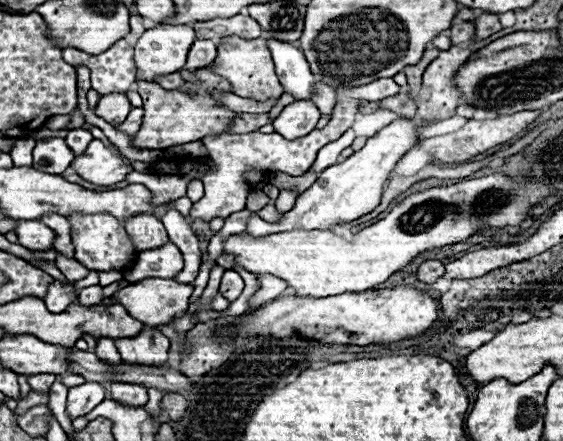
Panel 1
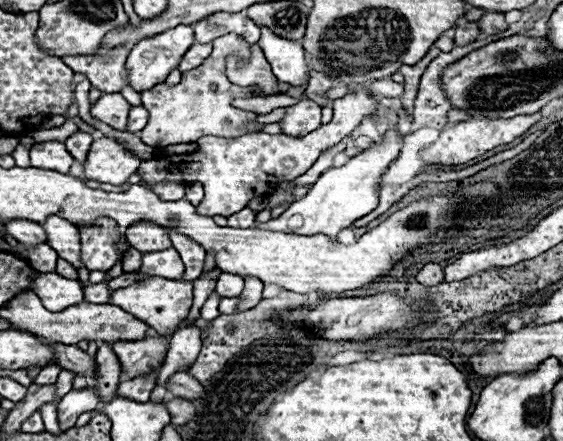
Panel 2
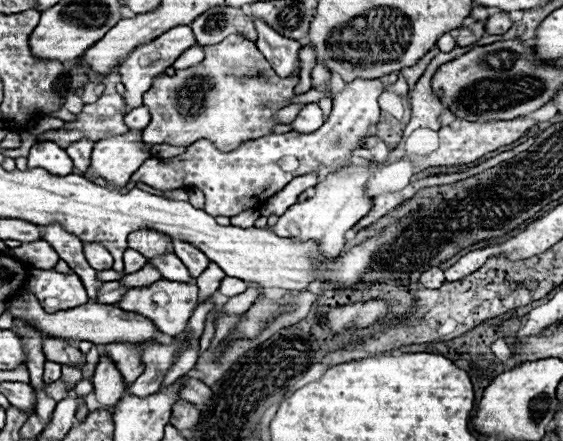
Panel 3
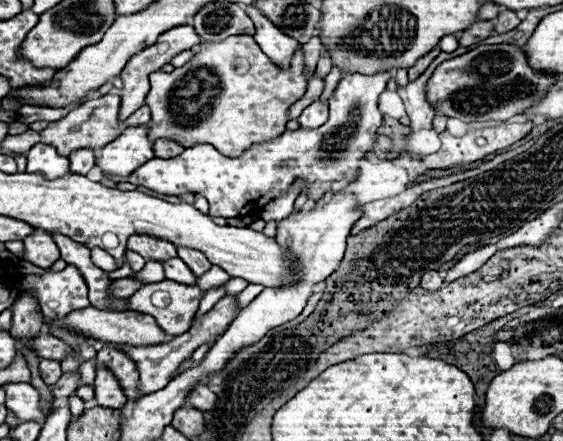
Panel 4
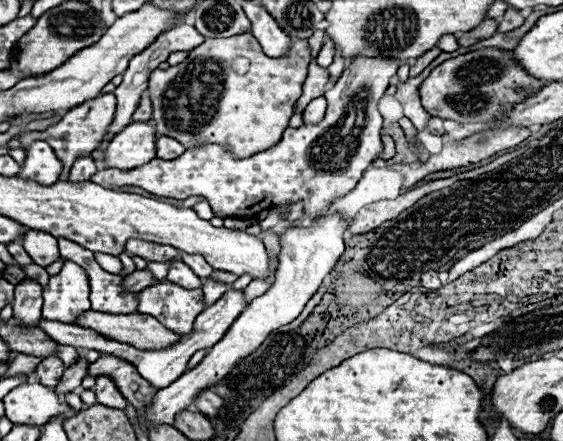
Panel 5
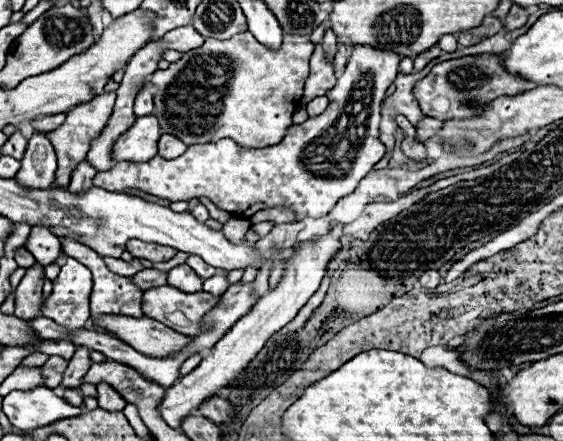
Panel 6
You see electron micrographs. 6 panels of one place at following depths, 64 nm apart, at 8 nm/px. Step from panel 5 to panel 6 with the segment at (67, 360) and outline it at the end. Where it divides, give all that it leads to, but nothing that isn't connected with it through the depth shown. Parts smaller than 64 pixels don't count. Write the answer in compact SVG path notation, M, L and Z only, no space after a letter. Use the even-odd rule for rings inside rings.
M46 340L46 342L38 344L38 350L44 354L54 354L54 356L62 356L62 358L70 360L76 352L76 346L70 340Z

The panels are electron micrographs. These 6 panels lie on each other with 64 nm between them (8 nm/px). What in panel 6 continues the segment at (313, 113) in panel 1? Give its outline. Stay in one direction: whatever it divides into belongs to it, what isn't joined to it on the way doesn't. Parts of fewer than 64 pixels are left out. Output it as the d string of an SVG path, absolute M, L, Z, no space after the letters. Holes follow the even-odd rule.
M318 96L316 100L308 102L306 112L308 112L308 116L318 116L318 114L322 114L326 110L326 106L328 106L328 98L326 96Z

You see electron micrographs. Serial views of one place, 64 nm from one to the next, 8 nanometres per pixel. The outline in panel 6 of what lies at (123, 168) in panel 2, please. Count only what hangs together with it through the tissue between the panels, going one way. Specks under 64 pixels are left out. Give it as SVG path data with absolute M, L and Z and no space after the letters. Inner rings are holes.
M156 116L136 118L132 128L128 128L112 148L112 158L116 162L148 162L156 156L160 138L160 126Z

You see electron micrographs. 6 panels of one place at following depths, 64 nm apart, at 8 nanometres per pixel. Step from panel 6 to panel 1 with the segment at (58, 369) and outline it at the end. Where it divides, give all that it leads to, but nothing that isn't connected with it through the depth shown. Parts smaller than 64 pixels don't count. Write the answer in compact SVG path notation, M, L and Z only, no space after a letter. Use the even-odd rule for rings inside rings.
M44 374L44 376L28 376L30 388L34 392L40 392L40 394L48 394L52 384L54 384L54 380L56 380L56 376L48 376L48 374Z

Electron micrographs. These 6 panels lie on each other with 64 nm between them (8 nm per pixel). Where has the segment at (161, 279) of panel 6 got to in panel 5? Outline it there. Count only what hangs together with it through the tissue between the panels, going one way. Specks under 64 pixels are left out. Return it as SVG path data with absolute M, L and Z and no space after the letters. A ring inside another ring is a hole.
M134 270L132 274L124 276L122 286L126 288L126 292L140 292L140 288L148 288L148 284L156 284L158 280L152 278L152 274L148 270Z

